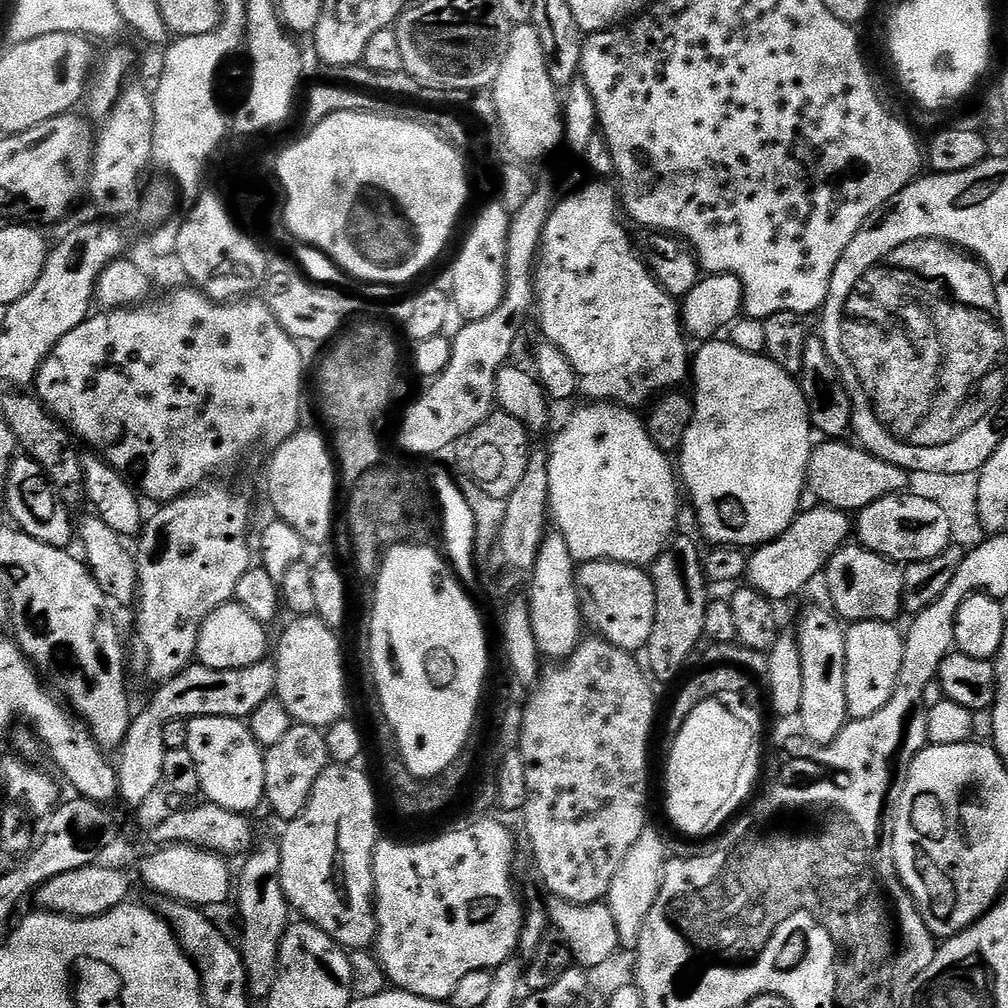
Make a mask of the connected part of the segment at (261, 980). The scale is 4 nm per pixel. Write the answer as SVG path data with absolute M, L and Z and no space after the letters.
M275 839L264 840L255 845L252 851L247 853L243 857L242 863L244 863L244 869L238 872L238 887L234 892L234 900L240 903L240 940L238 936L238 947L240 949L240 954L244 958L244 966L246 968L246 974L248 975L248 990L253 1001L260 1000L260 1002L267 1001L268 995L272 993L272 987L276 981L276 970L280 962L280 943L284 937L284 931L288 929L290 923L290 917L288 917L288 912L290 913L290 905L288 899L284 896L284 891L282 890L282 882L280 881L280 845Z

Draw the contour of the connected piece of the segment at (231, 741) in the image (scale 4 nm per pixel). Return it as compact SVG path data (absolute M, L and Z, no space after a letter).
M194 716L187 721L189 740L187 749L198 768L198 782L203 799L210 804L222 806L222 810L230 810L241 814L252 814L259 804L265 803L264 787L266 786L266 766L264 765L265 749L254 738L247 723L234 718L221 716Z

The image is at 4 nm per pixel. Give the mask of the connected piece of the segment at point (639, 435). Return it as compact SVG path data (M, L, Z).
M588 402L585 405L565 422L564 429L553 438L547 449L548 510L555 531L566 538L566 546L577 565L613 560L619 564L650 566L663 554L677 531L682 492L673 461L671 464L668 461L671 459L654 446L647 423L641 417L639 420L633 409L611 402Z

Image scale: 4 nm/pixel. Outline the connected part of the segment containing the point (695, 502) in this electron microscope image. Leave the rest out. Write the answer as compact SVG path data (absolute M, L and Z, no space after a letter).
M713 338L701 343L700 348L695 349L694 363L690 368L690 384L696 387L696 392L691 393L692 398L692 421L684 435L684 441L680 443L678 453L678 476L682 481L683 491L692 499L692 508L696 511L696 520L700 523L702 531L708 535L708 540L712 546L727 546L743 550L755 550L762 544L767 544L769 540L777 540L778 537L791 526L798 513L801 511L800 495L806 492L806 481L808 479L808 463L812 457L814 447L814 429L810 410L806 406L804 391L800 389L799 379L795 375L782 370L782 367L771 360L768 355L759 356L758 354L746 354L738 350L727 339Z

